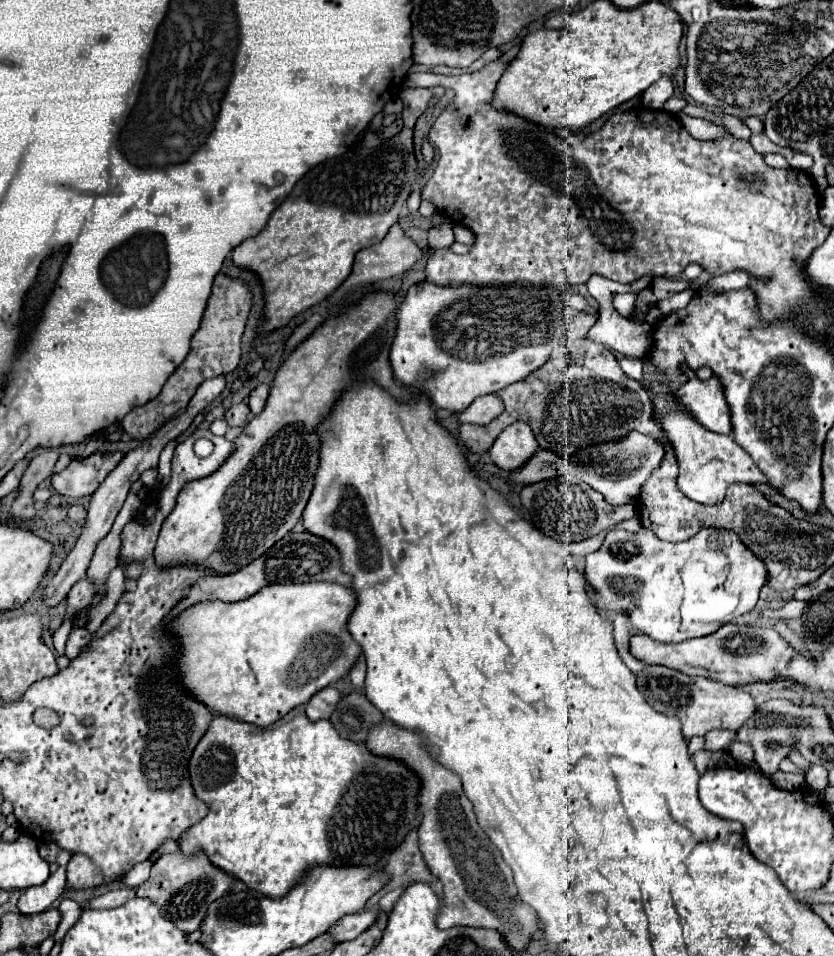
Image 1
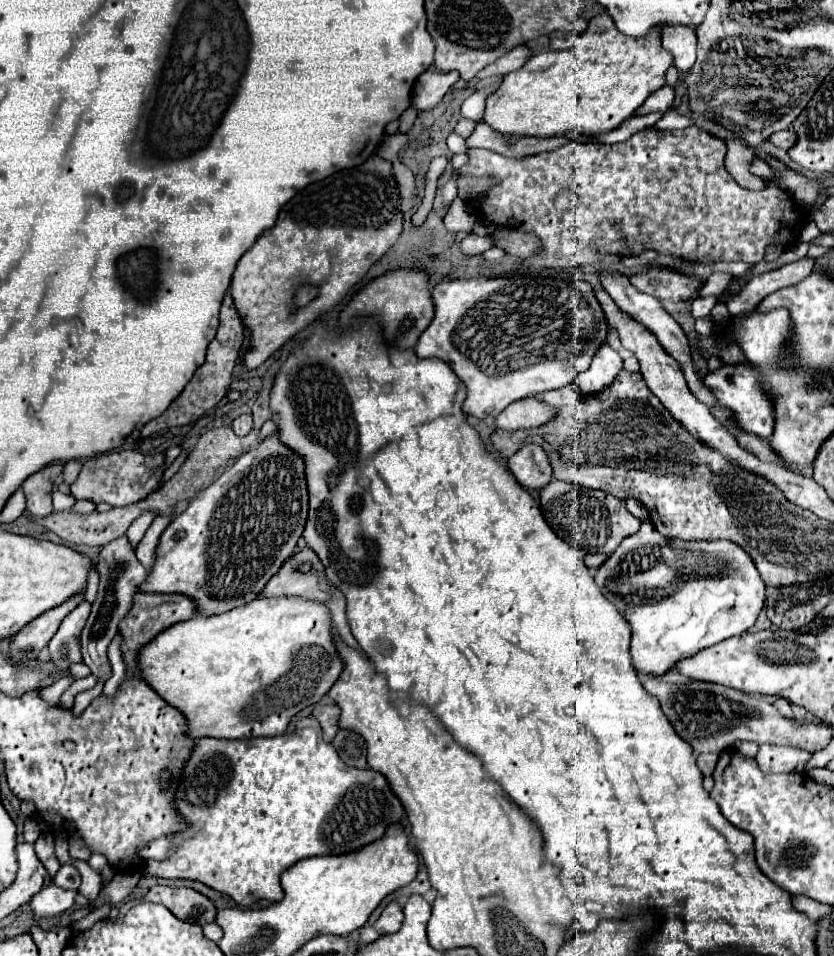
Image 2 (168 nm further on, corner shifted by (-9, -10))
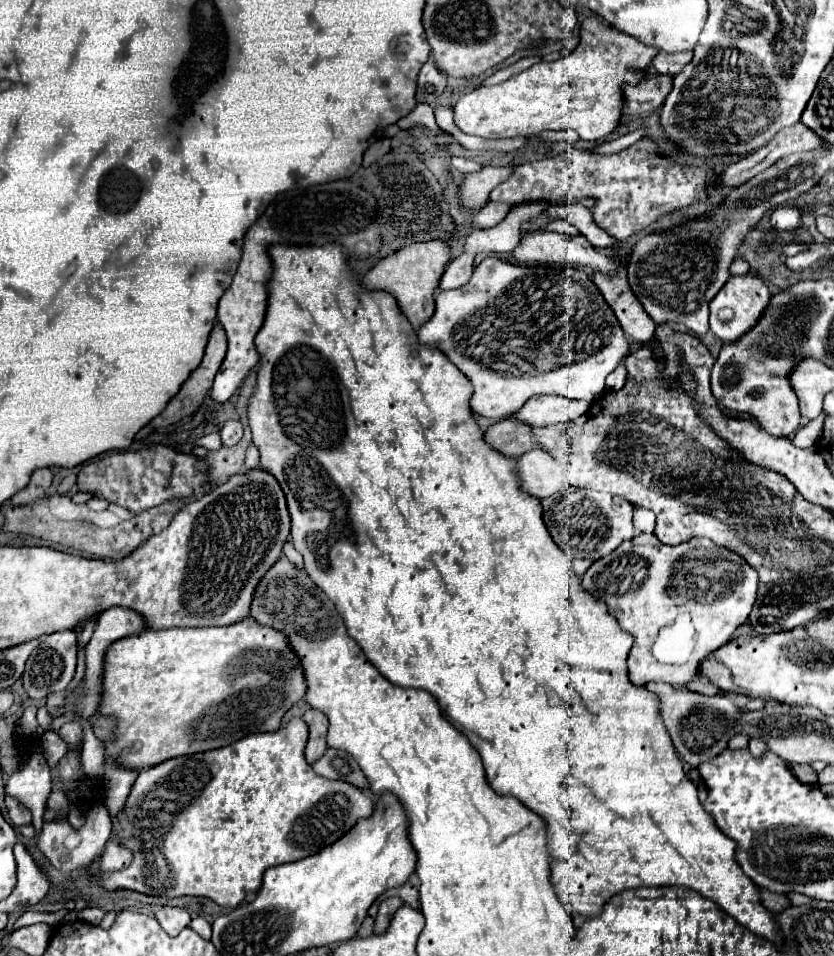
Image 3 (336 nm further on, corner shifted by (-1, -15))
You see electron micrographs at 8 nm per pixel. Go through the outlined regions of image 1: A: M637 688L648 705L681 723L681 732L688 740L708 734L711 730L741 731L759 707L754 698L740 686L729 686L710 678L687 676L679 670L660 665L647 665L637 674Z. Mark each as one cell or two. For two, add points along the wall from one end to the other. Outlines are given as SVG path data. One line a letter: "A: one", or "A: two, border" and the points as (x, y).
A: one

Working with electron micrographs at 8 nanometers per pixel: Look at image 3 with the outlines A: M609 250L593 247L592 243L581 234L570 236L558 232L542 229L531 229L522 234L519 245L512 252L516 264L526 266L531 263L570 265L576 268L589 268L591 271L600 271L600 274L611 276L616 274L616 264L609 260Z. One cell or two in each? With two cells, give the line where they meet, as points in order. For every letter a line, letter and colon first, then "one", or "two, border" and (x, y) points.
A: one

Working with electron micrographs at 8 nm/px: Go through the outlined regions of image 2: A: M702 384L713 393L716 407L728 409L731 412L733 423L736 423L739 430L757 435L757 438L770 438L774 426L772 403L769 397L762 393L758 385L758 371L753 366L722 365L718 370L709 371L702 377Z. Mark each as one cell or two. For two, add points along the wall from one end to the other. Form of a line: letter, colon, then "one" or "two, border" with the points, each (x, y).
A: one

